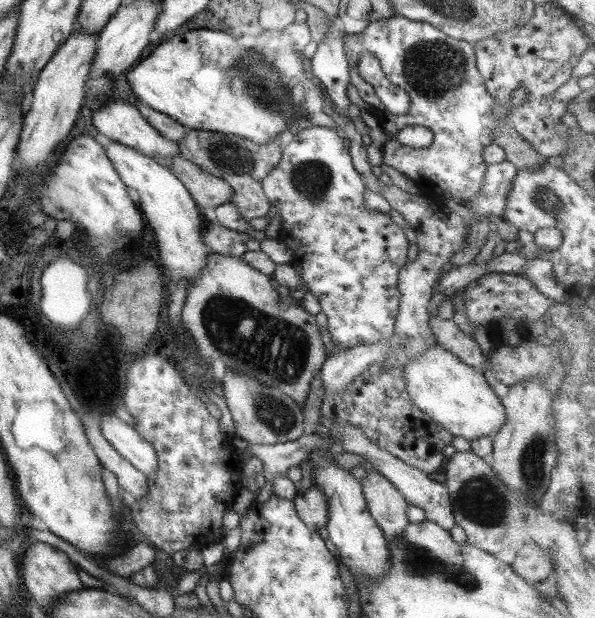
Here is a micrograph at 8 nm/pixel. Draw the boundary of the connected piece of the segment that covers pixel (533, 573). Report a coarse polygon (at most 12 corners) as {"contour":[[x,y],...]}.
{"contour":[[528,542],[516,552],[512,571],[535,585],[552,572],[540,546]]}

